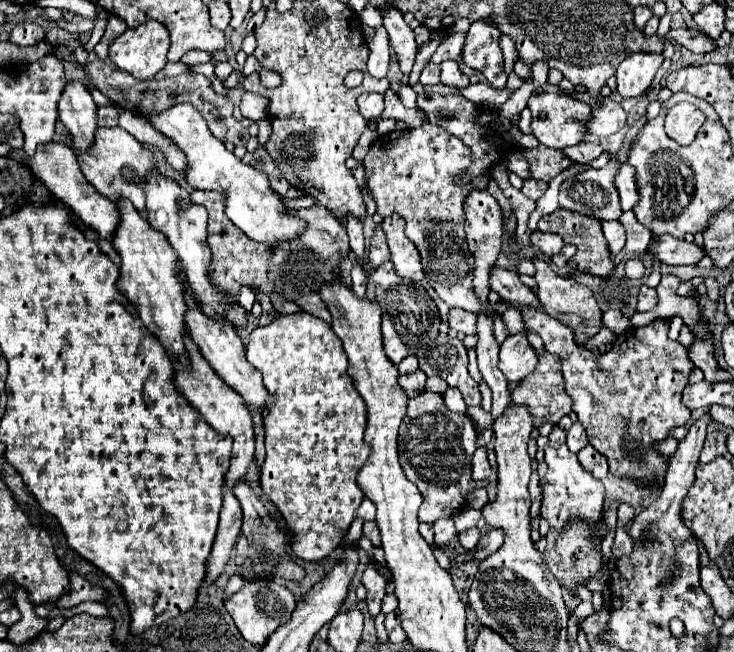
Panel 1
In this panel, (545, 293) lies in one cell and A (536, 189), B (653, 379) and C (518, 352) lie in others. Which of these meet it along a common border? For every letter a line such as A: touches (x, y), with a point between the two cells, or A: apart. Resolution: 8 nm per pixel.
A: apart
B: touches (561, 323)
C: apart

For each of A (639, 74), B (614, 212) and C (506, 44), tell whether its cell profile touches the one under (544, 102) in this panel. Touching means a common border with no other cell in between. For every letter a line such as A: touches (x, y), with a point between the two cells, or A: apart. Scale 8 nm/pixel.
A: apart
B: apart
C: apart

